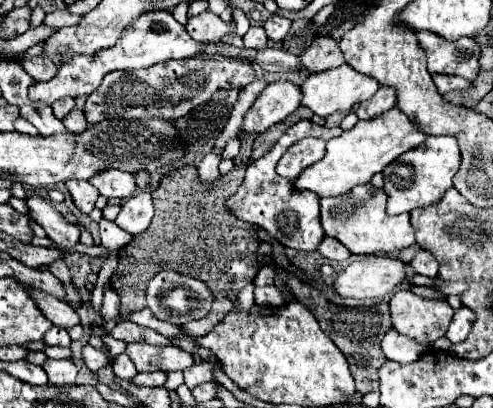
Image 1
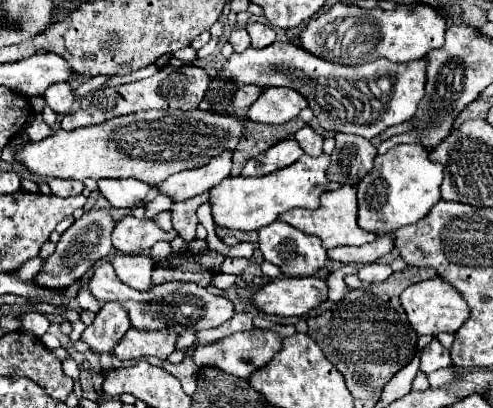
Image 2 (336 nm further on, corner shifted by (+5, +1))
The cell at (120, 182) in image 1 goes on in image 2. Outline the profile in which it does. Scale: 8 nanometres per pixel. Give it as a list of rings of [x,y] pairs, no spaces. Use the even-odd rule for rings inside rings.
[[[101,180],[99,190],[113,208],[133,208],[145,200],[151,186],[141,180]]]

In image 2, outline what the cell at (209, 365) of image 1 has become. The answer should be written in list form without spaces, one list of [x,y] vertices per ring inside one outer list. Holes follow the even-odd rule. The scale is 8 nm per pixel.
[[[253,328],[251,332],[233,334],[233,336],[227,336],[225,340],[215,342],[215,344],[197,348],[193,352],[193,360],[197,366],[217,366],[219,370],[233,374],[237,378],[249,378],[255,370],[259,370],[261,366],[271,362],[271,358],[281,350],[281,342],[283,342],[283,336],[279,336],[277,332]]]

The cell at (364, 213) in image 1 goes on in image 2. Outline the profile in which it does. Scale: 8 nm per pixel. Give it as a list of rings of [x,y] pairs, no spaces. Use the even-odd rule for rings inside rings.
[[[343,186],[343,188],[337,188],[333,192],[325,192],[321,196],[321,206],[315,208],[315,210],[305,210],[305,208],[295,208],[295,210],[289,210],[285,214],[281,214],[277,220],[281,222],[287,222],[289,226],[305,232],[305,234],[311,234],[311,236],[317,236],[321,238],[321,244],[325,250],[331,250],[331,248],[337,248],[337,246],[363,246],[367,242],[373,242],[373,238],[377,238],[377,234],[373,232],[365,232],[357,226],[357,190],[351,188],[351,186]]]

